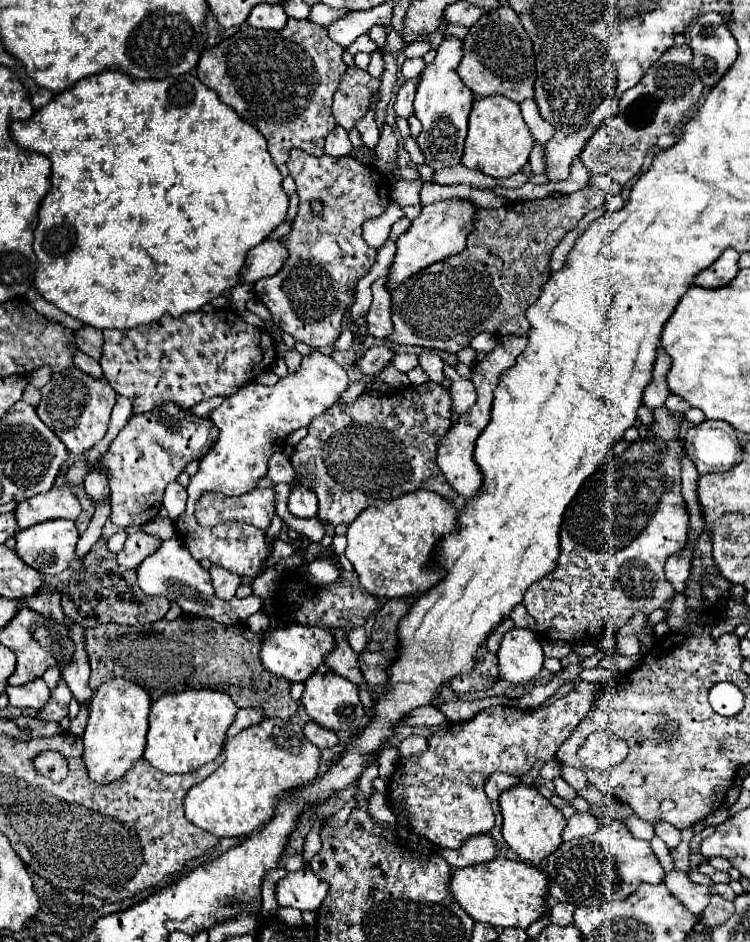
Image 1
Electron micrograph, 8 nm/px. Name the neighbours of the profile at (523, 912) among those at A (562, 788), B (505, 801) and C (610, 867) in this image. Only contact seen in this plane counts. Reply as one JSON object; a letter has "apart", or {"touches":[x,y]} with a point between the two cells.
{"A":"apart","B":{"touches":[530,862]},"C":{"touches":[546,881]}}

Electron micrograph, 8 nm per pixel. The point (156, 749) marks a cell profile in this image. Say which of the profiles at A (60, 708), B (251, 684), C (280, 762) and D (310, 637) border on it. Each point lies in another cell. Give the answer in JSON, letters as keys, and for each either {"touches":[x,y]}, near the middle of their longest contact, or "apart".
{"A":"apart","B":{"touches":[199,689]},"C":{"touches":[222,744]},"D":"apart"}

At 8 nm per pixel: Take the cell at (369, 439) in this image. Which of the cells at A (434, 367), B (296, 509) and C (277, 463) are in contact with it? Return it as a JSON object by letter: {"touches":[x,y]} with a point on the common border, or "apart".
{"A":{"touches":[435,381]},"B":{"touches":[314,493]},"C":{"touches":[293,470]}}

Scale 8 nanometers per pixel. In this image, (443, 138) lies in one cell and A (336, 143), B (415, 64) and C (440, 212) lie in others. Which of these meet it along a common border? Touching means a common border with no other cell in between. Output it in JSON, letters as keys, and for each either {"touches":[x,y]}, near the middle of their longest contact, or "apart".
{"A":"apart","B":{"touches":[422,70]},"C":"apart"}

